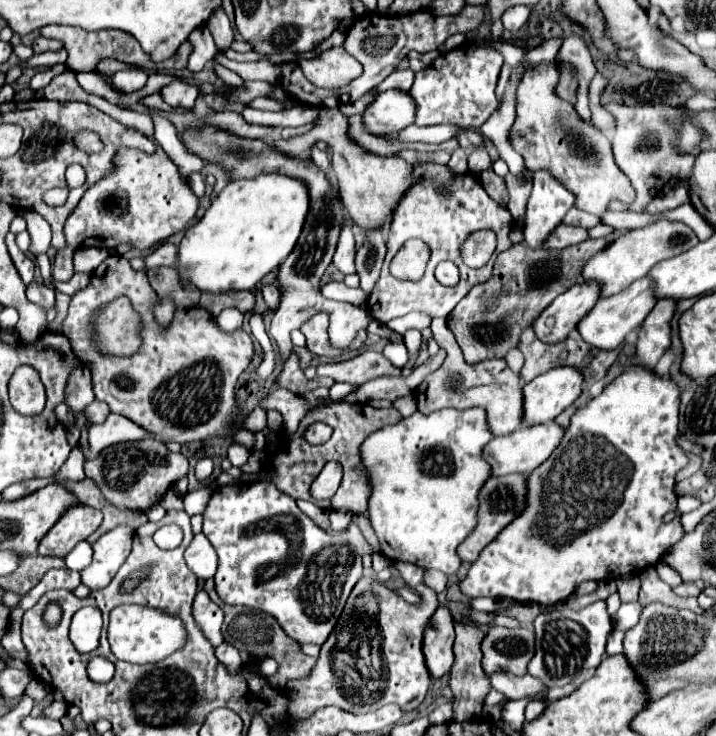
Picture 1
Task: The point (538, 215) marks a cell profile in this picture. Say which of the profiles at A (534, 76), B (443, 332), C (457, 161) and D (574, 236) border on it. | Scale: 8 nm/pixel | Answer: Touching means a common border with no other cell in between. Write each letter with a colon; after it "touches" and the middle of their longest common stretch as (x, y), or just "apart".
A: touches (559, 181)
B: apart
C: apart
D: touches (549, 233)

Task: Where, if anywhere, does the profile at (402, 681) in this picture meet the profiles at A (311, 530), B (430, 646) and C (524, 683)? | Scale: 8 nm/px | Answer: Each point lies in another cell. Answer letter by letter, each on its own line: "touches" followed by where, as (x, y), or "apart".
A: touches (338, 619)
B: touches (422, 645)
C: apart

